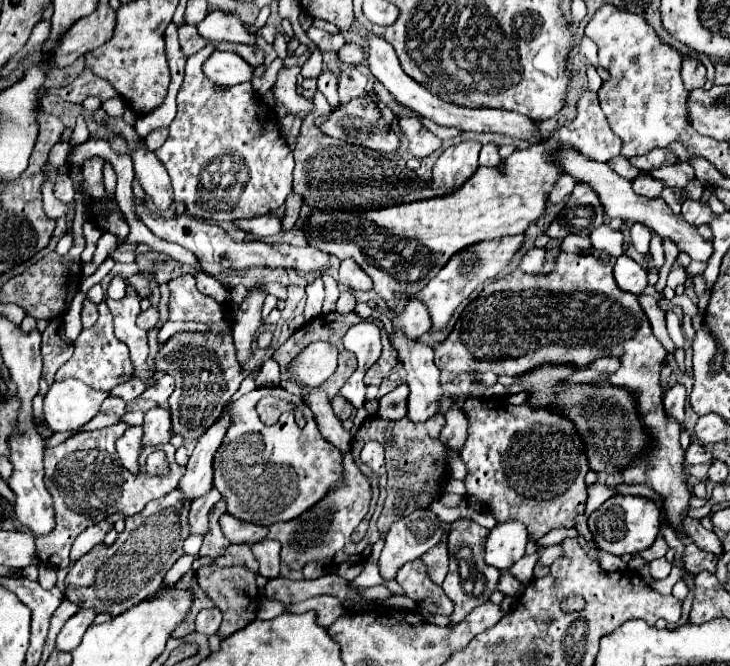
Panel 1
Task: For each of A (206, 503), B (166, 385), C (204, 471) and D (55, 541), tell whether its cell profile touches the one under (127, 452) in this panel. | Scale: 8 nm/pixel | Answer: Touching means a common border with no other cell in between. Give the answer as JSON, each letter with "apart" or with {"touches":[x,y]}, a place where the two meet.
{"A":"apart","B":"apart","C":"apart","D":{"touches":[119,456]}}

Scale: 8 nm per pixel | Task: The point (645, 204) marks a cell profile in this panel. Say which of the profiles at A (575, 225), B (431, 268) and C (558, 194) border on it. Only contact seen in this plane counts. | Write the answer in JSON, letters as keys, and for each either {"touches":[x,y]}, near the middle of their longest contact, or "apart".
{"A":{"touches":[596,195]},"B":{"touches":[575,152]},"C":{"touches":[571,176]}}

